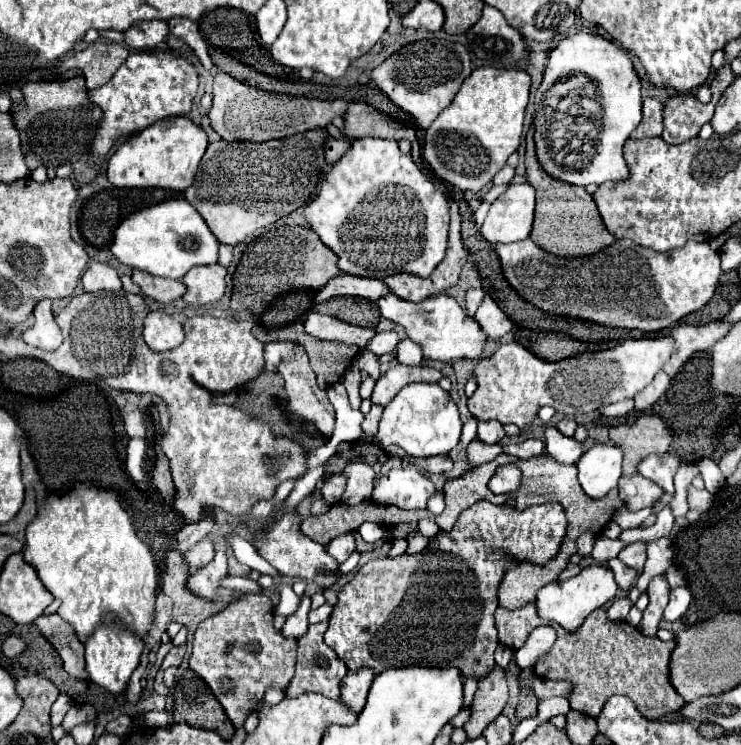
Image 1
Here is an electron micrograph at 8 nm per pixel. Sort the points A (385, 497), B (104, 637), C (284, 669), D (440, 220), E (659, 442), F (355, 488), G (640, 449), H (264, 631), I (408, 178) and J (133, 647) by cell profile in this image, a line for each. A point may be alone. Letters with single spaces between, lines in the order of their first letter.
A
B J
C H
D I
E G
F

